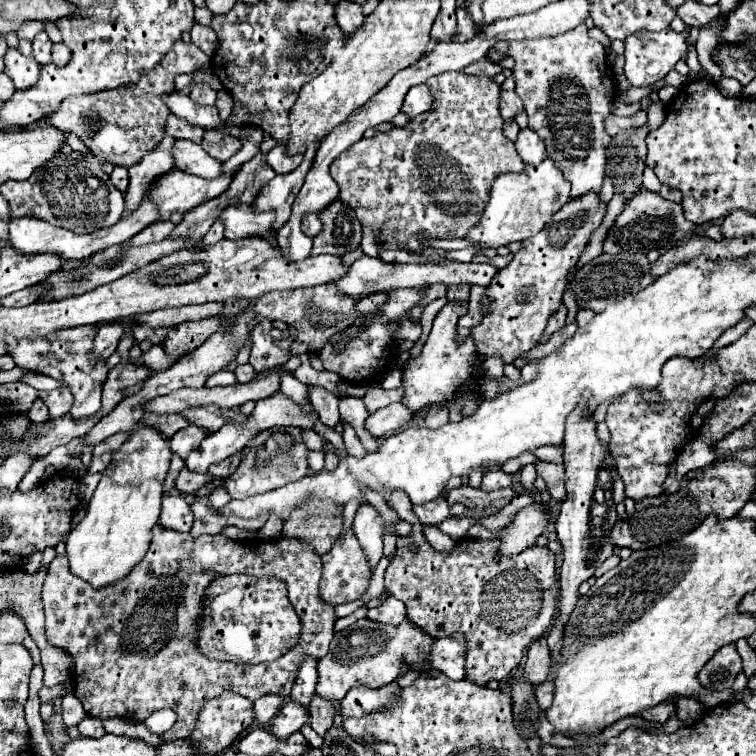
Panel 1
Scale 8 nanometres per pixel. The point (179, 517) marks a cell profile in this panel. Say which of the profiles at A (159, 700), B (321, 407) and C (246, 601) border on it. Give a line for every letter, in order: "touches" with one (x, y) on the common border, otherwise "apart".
A: touches (172, 529)
B: apart
C: apart

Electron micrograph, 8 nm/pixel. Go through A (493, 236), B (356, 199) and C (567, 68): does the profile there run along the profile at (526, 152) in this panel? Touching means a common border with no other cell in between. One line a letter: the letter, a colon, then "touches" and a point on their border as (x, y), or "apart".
A: touches (538, 164)
B: touches (518, 153)
C: touches (540, 139)

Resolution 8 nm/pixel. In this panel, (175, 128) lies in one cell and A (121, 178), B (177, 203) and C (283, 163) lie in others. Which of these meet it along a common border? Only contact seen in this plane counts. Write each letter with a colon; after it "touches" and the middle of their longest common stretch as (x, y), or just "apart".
A: apart
B: apart
C: apart

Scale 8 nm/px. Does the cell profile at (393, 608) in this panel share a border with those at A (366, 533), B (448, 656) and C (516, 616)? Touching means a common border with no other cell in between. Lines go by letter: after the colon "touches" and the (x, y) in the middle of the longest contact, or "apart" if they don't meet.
A: apart
B: apart
C: touches (400, 601)

